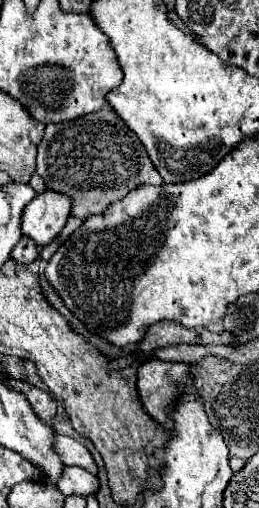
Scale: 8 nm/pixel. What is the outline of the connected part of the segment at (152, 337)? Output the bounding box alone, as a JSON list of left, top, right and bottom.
[140,321,232,353]

